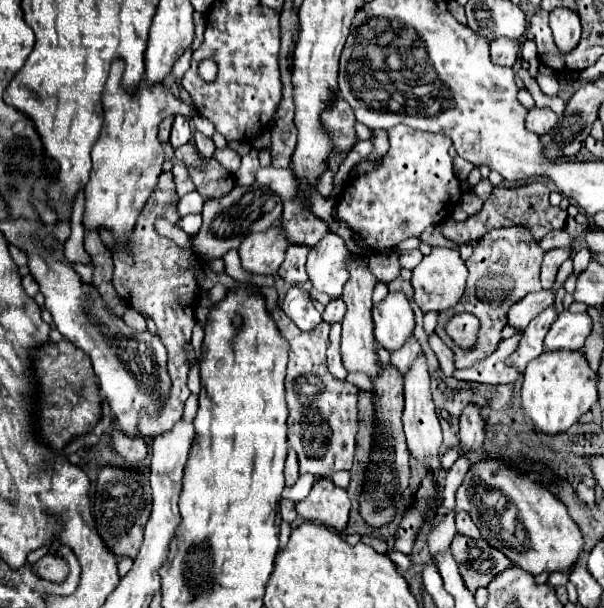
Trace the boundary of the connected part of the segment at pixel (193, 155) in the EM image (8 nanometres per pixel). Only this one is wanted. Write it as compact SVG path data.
M191 142L183 144L181 148L175 148L175 158L183 160L187 166L201 166L203 158L199 156L199 152L195 150L195 146Z

